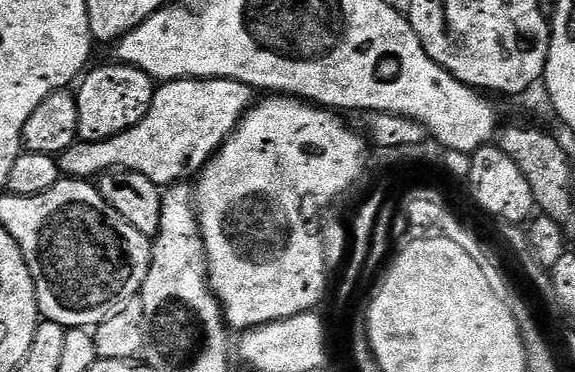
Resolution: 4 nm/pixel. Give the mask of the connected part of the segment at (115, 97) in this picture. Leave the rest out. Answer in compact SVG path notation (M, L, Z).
M123 64L111 65L93 65L79 79L80 90L77 89L75 95L78 104L78 138L81 142L101 142L136 126L146 116L152 97L156 94L157 83L146 72Z

